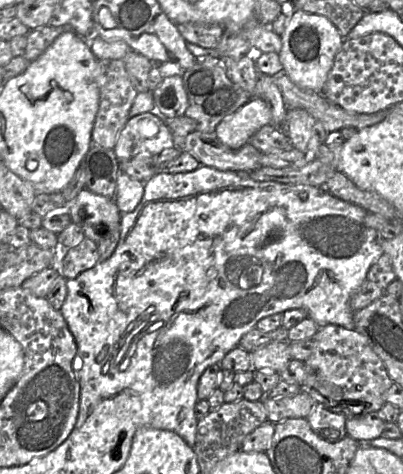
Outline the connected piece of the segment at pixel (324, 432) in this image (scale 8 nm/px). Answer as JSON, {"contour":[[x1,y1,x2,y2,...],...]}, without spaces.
{"contour":[[316,404,307,420,311,428,329,442,339,441,347,436,347,417,342,413,332,412,322,404]]}

